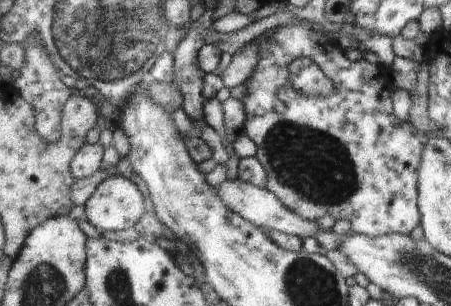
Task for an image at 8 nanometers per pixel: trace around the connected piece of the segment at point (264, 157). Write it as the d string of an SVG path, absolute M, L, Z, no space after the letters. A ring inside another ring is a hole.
M301 20L296 25L286 25L286 27L276 27L272 30L272 33L267 33L259 40L262 41L262 49L260 49L260 63L256 67L256 71L252 73L252 79L248 81L247 93L243 97L246 104L248 121L245 127L244 133L248 134L259 147L258 159L264 164L268 173L268 189L275 193L282 203L286 204L286 207L290 207L292 211L298 211L300 215L304 215L306 219L310 221L318 221L326 215L331 215L336 220L348 219L352 223L351 231L360 235L370 235L374 239L380 237L380 235L392 235L392 233L400 233L400 235L412 235L414 229L422 223L422 210L419 198L421 197L421 183L420 171L422 165L422 159L424 159L424 151L426 151L426 145L428 145L431 137L426 132L416 132L417 127L414 127L412 123L408 123L408 120L402 120L396 115L396 107L394 107L394 83L392 79L393 70L391 68L386 69L382 64L370 63L368 59L361 59L358 61L352 61L344 54L338 43L335 43L330 39L324 31L324 26L320 23L312 23L310 21ZM301 58L314 59L316 63L324 71L326 76L330 78L335 87L336 93L327 96L315 96L308 97L308 95L302 95L294 83L292 83L292 73L290 73L290 65L300 61Z

